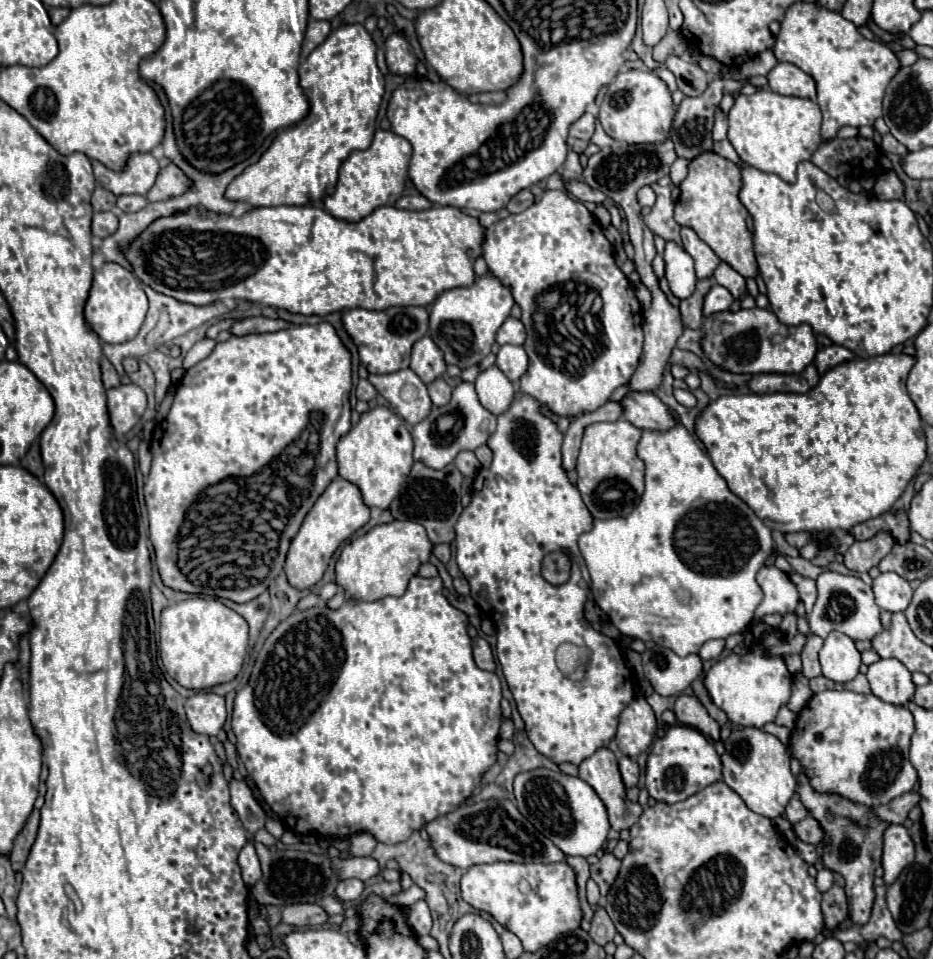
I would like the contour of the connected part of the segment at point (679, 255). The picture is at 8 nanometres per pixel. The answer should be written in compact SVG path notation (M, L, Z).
M667 242L663 258L665 258L665 278L669 282L673 296L677 296L679 300L689 298L697 284L691 256L687 256L687 252L677 244Z

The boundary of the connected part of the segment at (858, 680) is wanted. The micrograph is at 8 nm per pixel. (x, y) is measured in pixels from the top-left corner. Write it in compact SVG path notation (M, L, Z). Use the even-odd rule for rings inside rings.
M863 674L855 676L855 680L851 680L851 682L845 682L845 684L841 684L839 688L853 690L853 692L861 692L861 694L869 694L869 692L871 692L871 688L869 688L869 682L867 682L867 678L865 678Z

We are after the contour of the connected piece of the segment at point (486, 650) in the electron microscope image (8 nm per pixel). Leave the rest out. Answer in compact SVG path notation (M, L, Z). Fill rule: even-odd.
M475 638L473 640L473 658L475 658L477 668L481 668L481 670L495 670L495 660L493 660L491 646L483 638Z

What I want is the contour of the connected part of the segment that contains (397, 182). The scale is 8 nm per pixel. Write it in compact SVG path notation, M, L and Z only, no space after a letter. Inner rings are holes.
M379 128L367 150L353 152L343 162L335 192L323 200L327 212L331 212L331 216L339 216L339 220L359 222L363 220L363 216L369 216L379 206L387 206L387 204L393 206L397 198L403 194L409 160L411 160L409 140Z

